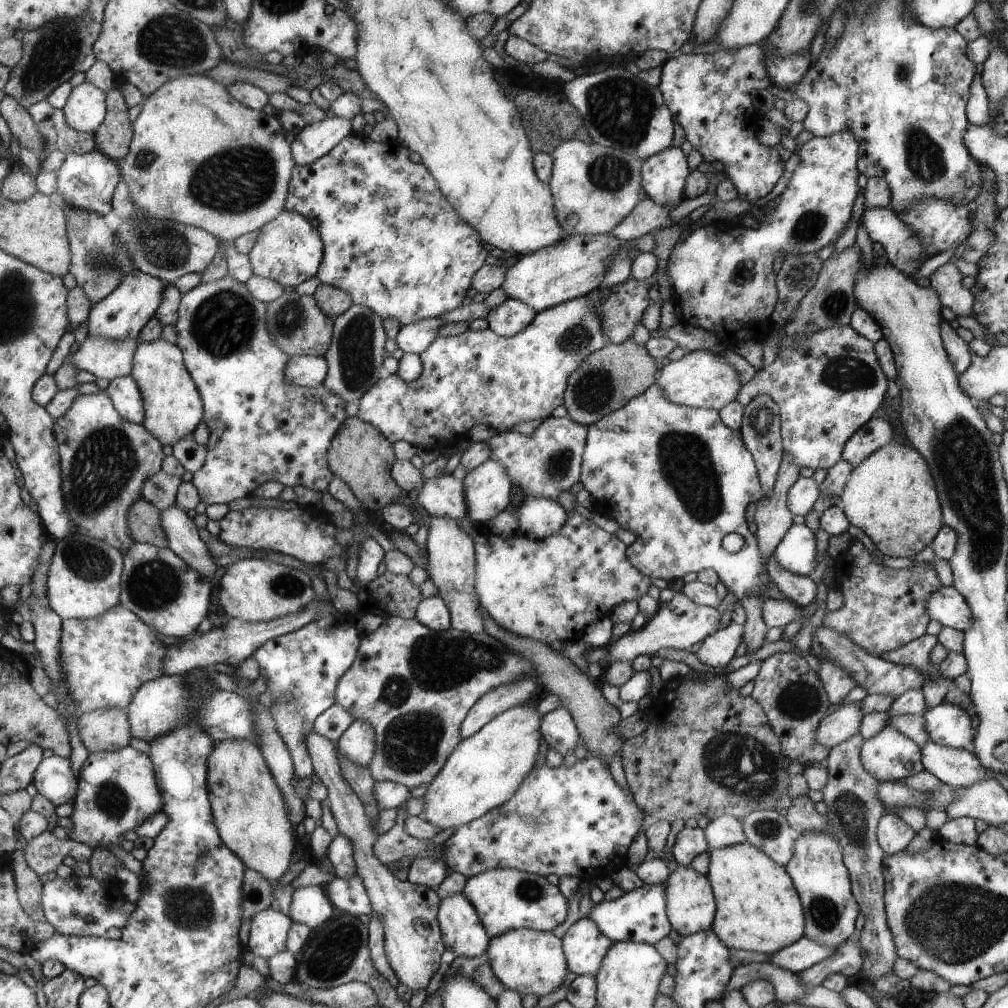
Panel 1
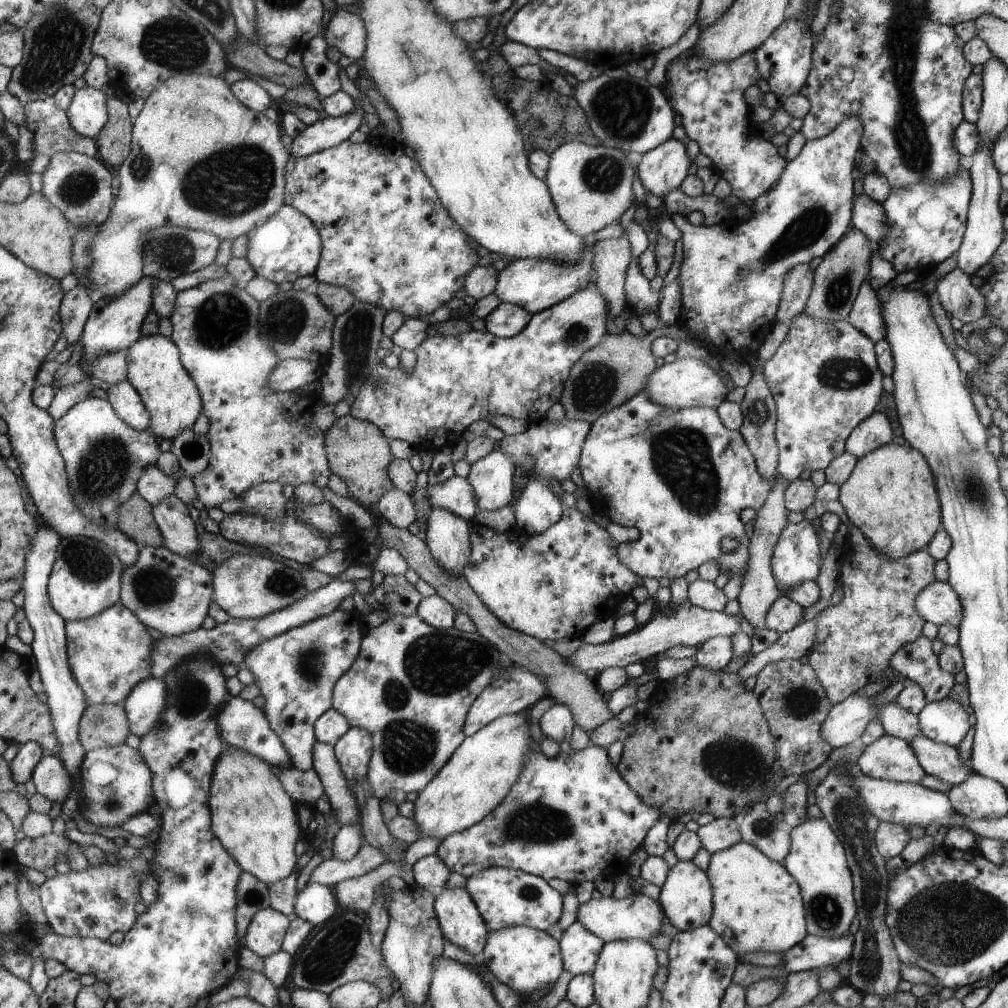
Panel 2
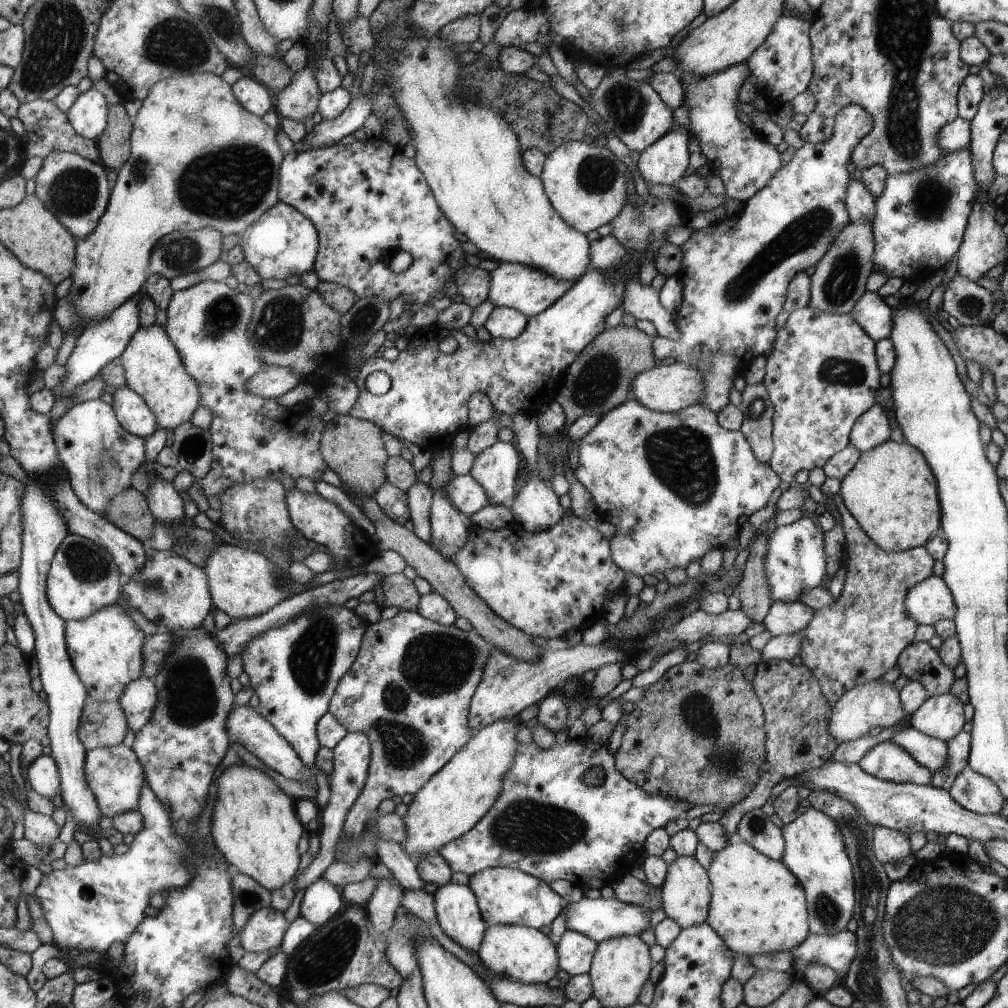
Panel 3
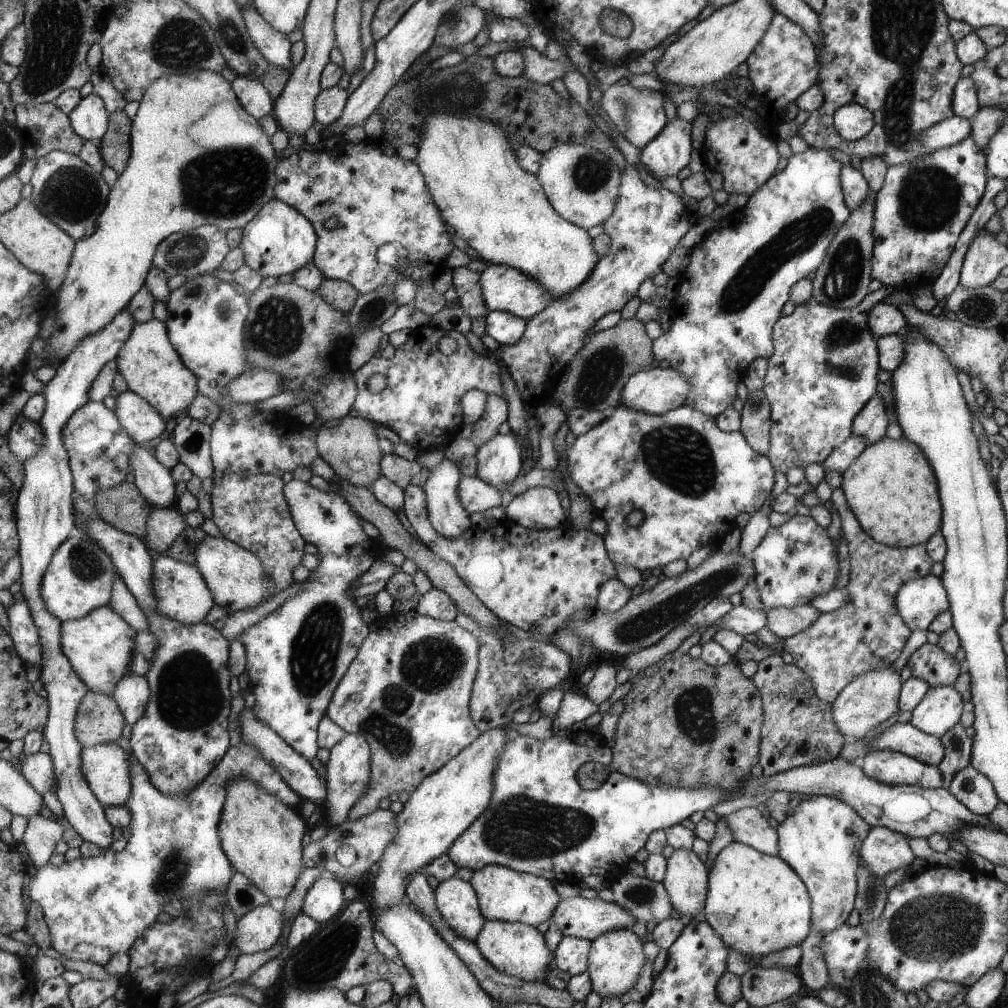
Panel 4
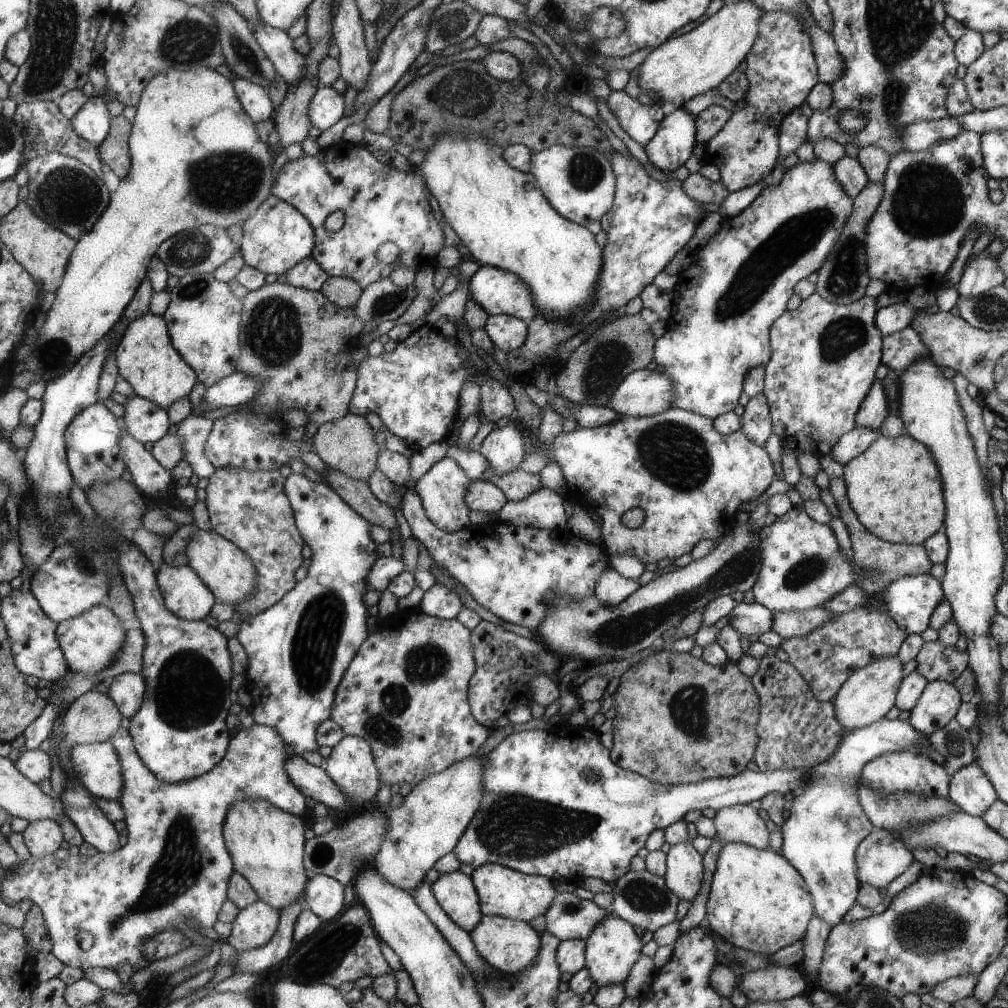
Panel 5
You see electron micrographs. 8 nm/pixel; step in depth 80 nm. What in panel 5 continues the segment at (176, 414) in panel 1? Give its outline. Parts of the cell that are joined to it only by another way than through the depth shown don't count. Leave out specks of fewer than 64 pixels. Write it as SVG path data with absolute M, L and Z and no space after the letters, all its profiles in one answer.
M151 311L129 323L114 353L117 355L121 378L133 386L135 394L156 402L165 410L169 410L181 398L189 399L192 390L199 383L195 369L175 348L166 318Z

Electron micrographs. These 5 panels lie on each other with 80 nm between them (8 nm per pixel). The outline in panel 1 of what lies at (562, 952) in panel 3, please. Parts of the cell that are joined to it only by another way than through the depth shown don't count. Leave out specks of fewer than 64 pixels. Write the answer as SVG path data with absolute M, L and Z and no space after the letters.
M580 918L567 928L563 936L567 972L594 976L611 944L613 942L598 930L595 922Z

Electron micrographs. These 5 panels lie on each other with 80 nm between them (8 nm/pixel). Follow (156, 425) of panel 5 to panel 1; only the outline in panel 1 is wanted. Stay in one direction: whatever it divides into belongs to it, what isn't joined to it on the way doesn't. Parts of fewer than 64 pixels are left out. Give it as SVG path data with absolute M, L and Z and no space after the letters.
M127 375L113 380L105 392L124 420L135 424L143 424L147 420L142 390L133 376Z

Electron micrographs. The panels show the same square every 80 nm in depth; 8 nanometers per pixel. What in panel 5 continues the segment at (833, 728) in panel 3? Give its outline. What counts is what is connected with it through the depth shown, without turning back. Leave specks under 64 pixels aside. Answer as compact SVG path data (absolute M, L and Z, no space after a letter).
M896 654L883 657L857 669L843 682L838 692L835 693L832 705L836 719L845 731L869 726L889 712L889 709L894 706L894 698L898 692L898 686L902 682L901 666Z

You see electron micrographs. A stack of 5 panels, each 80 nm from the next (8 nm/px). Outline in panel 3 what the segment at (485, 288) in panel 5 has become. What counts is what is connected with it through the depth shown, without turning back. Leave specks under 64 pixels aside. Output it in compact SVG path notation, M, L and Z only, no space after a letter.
M501 263L495 270L491 271L490 298L488 299L495 307L513 308L519 310L527 318L535 317L535 314L542 313L547 306L554 305L556 301L574 282L567 280L555 280L541 270L533 270L531 266L521 266L515 263Z

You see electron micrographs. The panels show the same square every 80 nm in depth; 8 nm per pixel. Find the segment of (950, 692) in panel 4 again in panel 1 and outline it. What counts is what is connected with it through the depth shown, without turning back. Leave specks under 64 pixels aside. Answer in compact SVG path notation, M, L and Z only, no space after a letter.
M943 702L936 706L931 706L931 708L926 708L922 716L923 720L925 720L923 728L925 728L930 742L953 749L968 750L972 746L975 730L971 726L972 718L970 710L965 710L959 706Z

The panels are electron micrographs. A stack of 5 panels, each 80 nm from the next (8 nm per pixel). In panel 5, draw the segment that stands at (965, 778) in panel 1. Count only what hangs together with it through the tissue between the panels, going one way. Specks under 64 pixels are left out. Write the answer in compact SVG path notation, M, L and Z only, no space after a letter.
M885 717L864 726L860 729L845 731L838 749L823 762L806 769L806 780L801 793L790 795L790 815L777 828L779 830L782 843L778 853L791 863L791 866L798 870L802 878L806 881L811 898L813 899L813 911L818 919L826 922L830 928L843 921L843 914L851 908L857 901L859 882L857 877L858 865L855 860L858 844L871 832L873 828L869 818L867 818L860 802L858 801L857 788L861 778L862 766L873 757L878 757L881 753L899 752L900 750L915 749L923 746L926 754L930 755L937 764L942 767L944 758L939 752L934 750L934 746L924 736L914 729L907 721L900 719L887 720Z

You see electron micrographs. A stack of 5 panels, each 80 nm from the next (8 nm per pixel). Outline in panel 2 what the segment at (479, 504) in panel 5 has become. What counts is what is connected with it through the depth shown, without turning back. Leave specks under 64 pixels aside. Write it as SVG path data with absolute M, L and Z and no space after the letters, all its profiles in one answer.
M453 475L435 486L427 486L428 498L434 509L452 511L469 522L480 512L474 487L468 478Z

